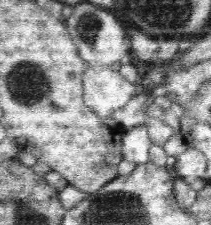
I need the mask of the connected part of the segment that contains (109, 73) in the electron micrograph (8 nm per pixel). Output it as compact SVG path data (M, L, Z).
M91 69L83 73L85 105L99 118L112 117L113 111L123 107L132 97L141 93L139 83L127 81L113 69Z

